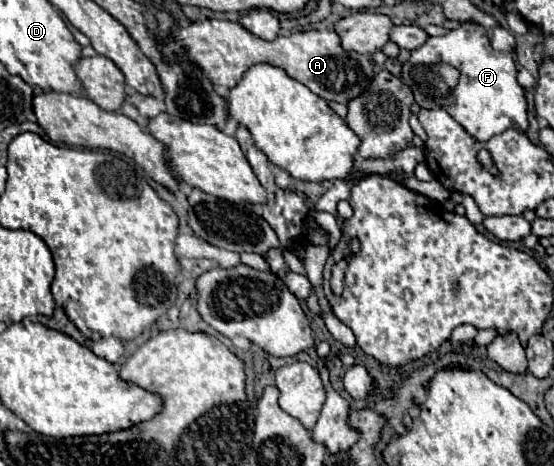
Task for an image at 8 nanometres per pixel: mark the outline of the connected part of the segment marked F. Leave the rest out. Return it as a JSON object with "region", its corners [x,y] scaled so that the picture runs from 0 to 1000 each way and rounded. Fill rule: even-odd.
{"region":[[[839,47],[836,56],[807,69],[803,77],[771,82],[771,90],[742,112],[742,124],[724,150],[727,176],[742,189],[749,219],[760,232],[800,232],[818,249],[847,292],[861,305],[886,300],[894,288],[933,275],[951,275],[951,215],[944,189],[933,180],[930,129],[919,112],[897,112],[883,94],[883,77],[872,56]],[[782,137],[814,137],[832,150],[832,172],[825,189],[807,189],[796,167],[771,167],[771,150]]]}

